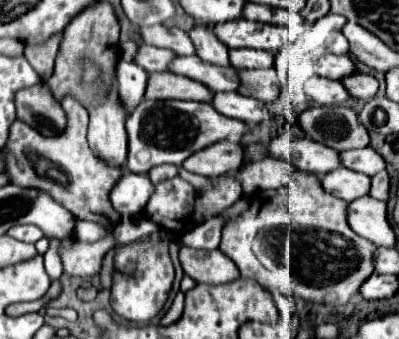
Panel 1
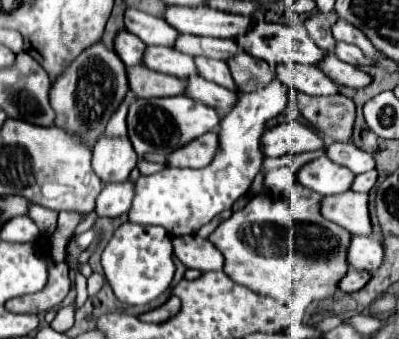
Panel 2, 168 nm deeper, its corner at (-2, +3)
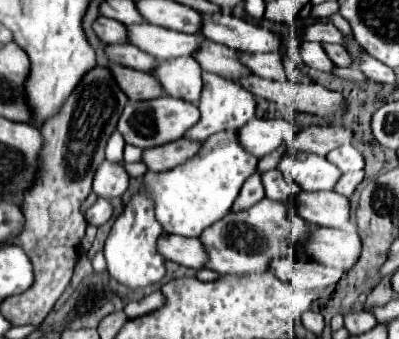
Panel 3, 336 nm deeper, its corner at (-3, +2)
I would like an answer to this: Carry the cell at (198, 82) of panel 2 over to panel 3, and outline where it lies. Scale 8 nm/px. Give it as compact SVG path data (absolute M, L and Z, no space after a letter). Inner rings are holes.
M190 57L164 59L162 63L158 63L152 75L158 79L166 95L190 103L198 101L202 91L202 79L200 79L200 67L194 59Z

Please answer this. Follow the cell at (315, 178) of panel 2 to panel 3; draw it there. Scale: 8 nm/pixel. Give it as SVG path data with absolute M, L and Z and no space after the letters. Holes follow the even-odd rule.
M288 151L278 163L286 181L296 183L302 191L330 191L340 179L338 167L328 163L326 157L304 151Z

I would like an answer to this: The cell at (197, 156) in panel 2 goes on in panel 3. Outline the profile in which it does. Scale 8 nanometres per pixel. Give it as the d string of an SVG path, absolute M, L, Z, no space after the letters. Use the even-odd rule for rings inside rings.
M178 139L174 143L166 143L162 147L150 147L150 151L142 153L142 161L146 163L148 171L160 173L160 171L170 171L190 157L198 153L202 143L194 143L188 139Z

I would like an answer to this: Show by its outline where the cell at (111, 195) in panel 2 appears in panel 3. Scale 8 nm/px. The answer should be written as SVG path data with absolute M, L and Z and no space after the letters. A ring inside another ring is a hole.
M100 197L100 199L86 211L86 215L84 215L86 223L88 223L88 225L94 225L94 227L104 225L110 217L112 217L112 205L110 205L108 199L102 199L102 197Z

